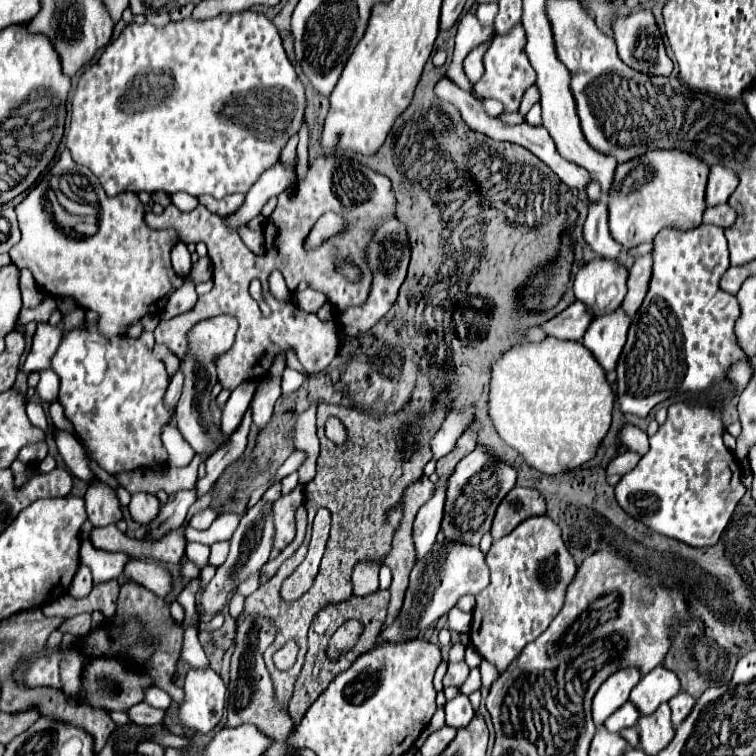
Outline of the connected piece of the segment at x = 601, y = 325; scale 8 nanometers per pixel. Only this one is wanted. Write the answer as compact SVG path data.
M622 307L608 315L594 317L594 321L590 323L582 343L606 371L612 371L616 367L620 351L626 343L628 327L630 317L624 313Z

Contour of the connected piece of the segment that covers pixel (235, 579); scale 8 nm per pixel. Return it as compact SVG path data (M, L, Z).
M260 499L246 515L242 517L238 529L234 531L230 539L230 555L228 559L216 569L214 579L208 583L204 595L202 595L202 611L216 615L224 603L228 601L228 595L238 587L240 581L244 581L248 575L256 573L270 557L272 551L272 531L274 531L274 519L272 519L272 501Z

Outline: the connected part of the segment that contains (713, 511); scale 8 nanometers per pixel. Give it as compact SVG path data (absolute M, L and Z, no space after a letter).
M724 397L718 405L682 401L668 407L666 423L650 437L650 451L614 489L618 505L628 515L652 531L690 547L718 543L738 501L746 493L740 483L740 465L722 441L722 407L728 399Z

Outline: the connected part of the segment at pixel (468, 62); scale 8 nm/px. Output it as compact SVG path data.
M482 43L476 49L472 49L463 61L463 69L472 84L475 84L484 73L484 65L482 65L482 57L484 51L488 49L490 43Z

